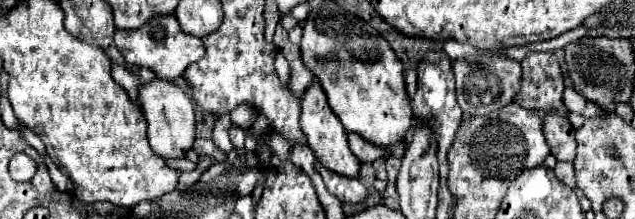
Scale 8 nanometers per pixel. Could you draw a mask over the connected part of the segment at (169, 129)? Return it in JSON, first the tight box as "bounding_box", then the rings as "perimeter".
{"bounding_box":[140,79,196,159],"perimeter":[[[154,79],[152,83],[140,87],[140,101],[142,113],[148,121],[150,147],[164,159],[184,159],[196,137],[196,117],[192,99],[174,81]]]}

